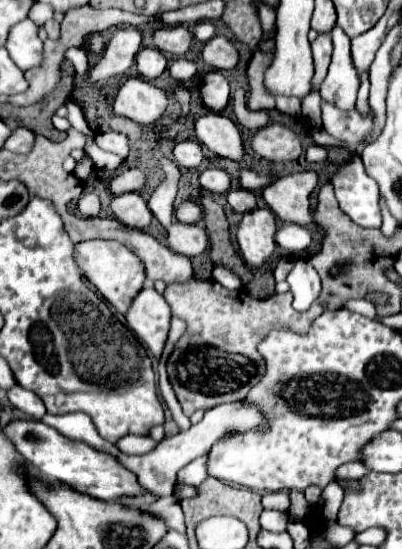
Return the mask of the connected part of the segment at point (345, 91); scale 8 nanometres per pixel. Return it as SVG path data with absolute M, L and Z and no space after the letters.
M336 25L332 29L332 63L328 69L328 75L324 77L324 83L320 85L320 95L324 101L330 101L338 105L340 109L352 109L352 103L356 103L358 93L358 71L352 67L352 55L350 55L350 37L344 35L344 31Z

